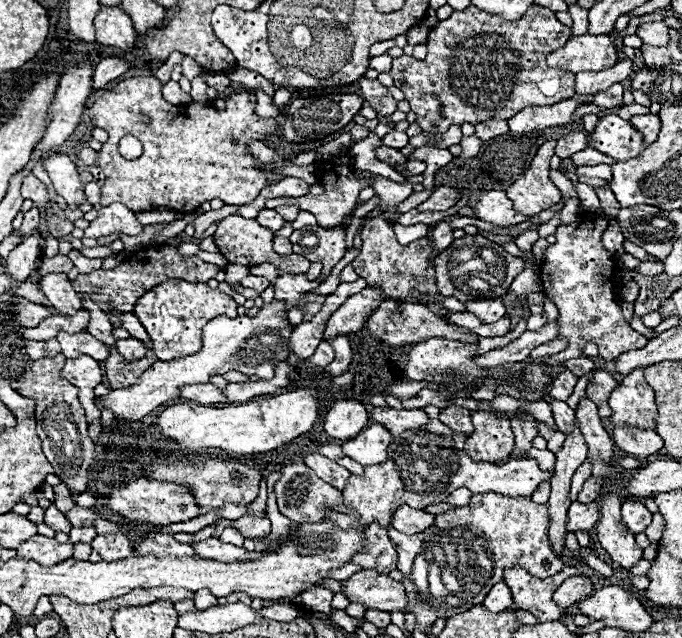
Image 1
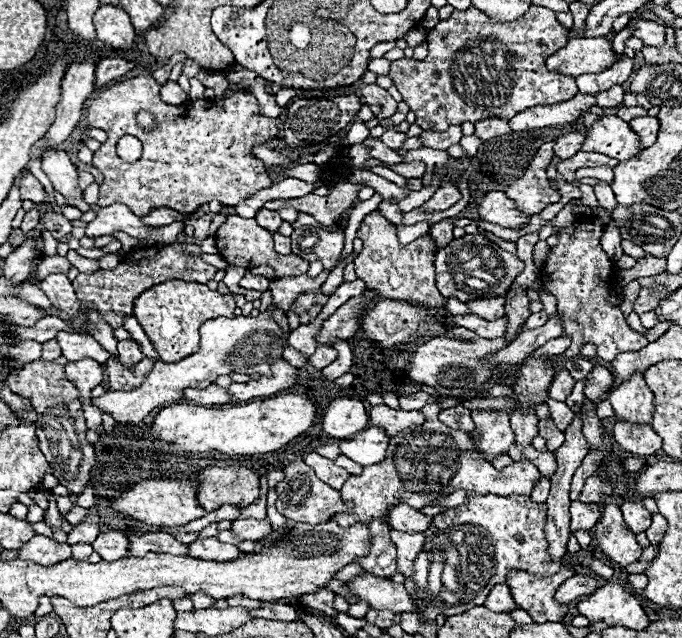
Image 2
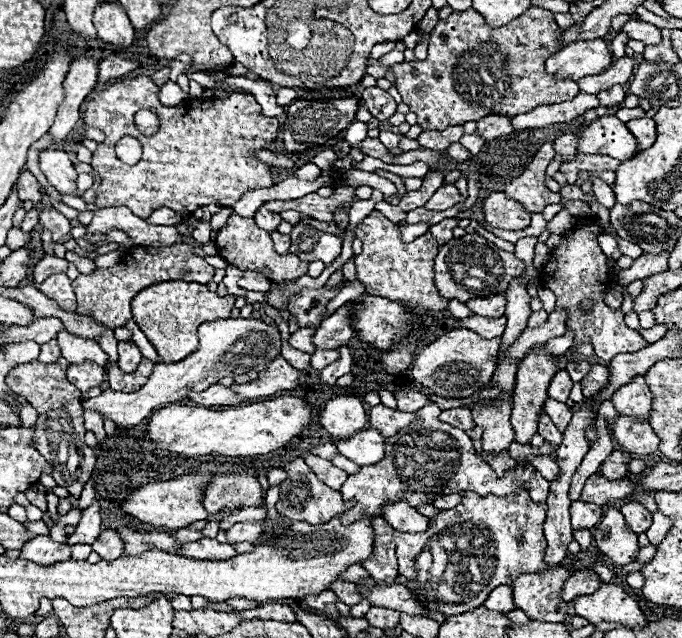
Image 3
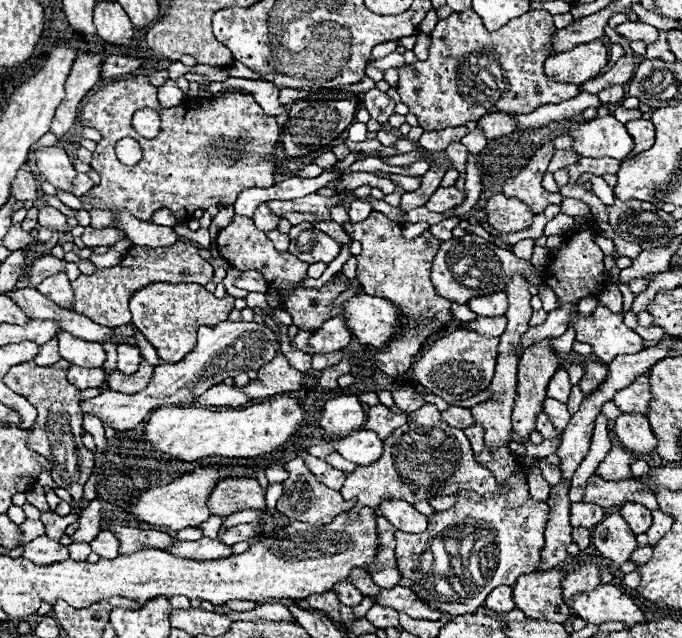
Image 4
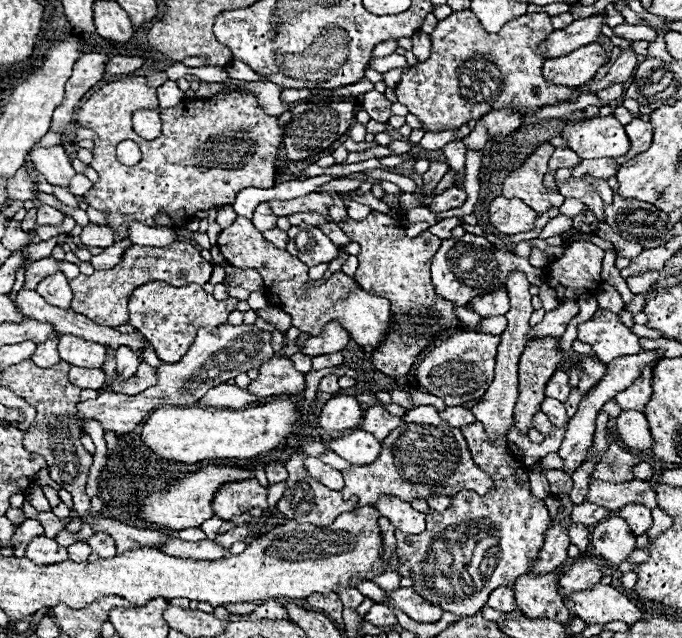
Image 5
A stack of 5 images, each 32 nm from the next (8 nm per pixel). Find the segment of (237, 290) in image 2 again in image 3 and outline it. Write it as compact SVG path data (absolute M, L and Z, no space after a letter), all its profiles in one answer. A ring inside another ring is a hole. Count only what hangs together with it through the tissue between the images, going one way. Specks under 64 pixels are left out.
M228 266L226 268L226 276L224 276L224 284L226 284L226 288L228 288L228 292L232 294L232 296L246 296L246 290L244 288L240 288L238 286L238 280L242 278L242 270L240 268L234 268L234 266Z

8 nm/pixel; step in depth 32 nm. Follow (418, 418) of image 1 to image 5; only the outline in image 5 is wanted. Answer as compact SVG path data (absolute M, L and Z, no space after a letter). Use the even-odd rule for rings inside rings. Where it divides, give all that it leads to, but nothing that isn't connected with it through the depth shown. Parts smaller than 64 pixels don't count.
M372 406L366 410L364 414L364 422L360 424L362 430L372 432L378 440L384 440L394 428L398 428L402 424L402 416L392 416L390 412L386 412L382 406Z

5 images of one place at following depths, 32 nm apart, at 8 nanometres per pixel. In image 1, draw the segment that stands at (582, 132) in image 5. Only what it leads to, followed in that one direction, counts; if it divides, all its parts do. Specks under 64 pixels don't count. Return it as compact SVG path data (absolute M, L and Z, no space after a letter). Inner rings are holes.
M606 114L598 120L594 132L588 136L590 148L616 158L618 162L632 160L644 152L644 136L618 114Z

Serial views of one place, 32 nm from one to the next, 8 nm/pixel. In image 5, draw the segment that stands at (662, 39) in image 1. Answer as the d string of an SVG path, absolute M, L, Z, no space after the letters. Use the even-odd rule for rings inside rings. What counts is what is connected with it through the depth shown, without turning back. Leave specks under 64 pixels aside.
M620 24L614 28L614 34L620 36L620 38L626 38L630 42L634 40L646 40L646 42L654 42L656 40L656 30L652 26L646 26L646 24Z

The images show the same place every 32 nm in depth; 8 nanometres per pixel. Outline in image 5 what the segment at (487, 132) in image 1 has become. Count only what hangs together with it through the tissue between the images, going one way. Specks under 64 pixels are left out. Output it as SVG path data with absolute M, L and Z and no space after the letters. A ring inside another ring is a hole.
M492 110L488 116L482 116L480 122L488 130L488 136L508 136L520 128L520 116L514 110Z

